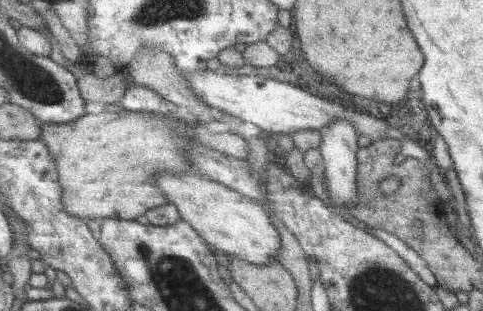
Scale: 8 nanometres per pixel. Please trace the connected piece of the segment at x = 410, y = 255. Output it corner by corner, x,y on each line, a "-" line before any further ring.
368,226
366,229
367,232
371,231
377,239
384,241
392,250
395,250
409,264
409,267
415,271
417,275
421,276
421,279
423,279
427,285
434,287
434,285
438,283
435,275
431,273
427,262
402,239
383,229
369,228

